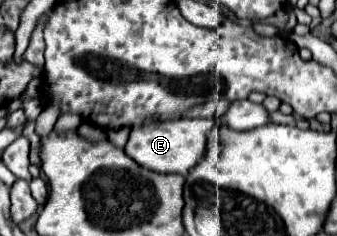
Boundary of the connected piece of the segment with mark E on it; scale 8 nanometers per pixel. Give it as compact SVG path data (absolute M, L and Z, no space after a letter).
M175 119L165 123L153 123L149 127L131 131L125 153L149 171L187 175L209 149L209 131L213 129L213 125L219 127L223 123L217 123L217 119Z

